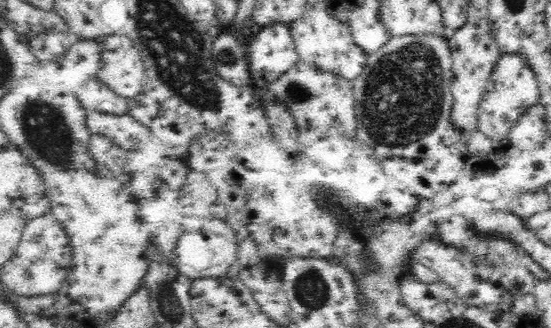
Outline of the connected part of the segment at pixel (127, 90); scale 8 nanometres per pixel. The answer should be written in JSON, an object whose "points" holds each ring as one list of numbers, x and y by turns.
{"points":[[107,35,102,38,102,55,95,78,124,99,141,95,146,82,143,58,130,38]]}

